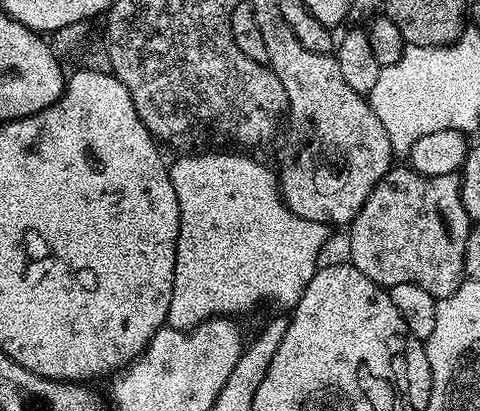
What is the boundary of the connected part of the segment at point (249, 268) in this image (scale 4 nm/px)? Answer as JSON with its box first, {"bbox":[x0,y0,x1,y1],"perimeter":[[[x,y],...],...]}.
{"bbox":[166,153,328,331],"perimeter":[[[183,153],[180,159],[171,159],[169,170],[173,181],[173,193],[177,193],[177,205],[179,206],[179,236],[177,237],[177,249],[175,250],[175,272],[173,273],[173,301],[169,301],[169,313],[167,314],[166,326],[176,327],[187,331],[203,323],[206,319],[216,317],[239,317],[242,311],[251,311],[258,303],[266,299],[272,299],[275,303],[284,303],[287,309],[294,308],[299,299],[305,293],[309,281],[315,275],[320,266],[319,254],[327,243],[328,224],[309,221],[305,217],[297,217],[287,208],[279,194],[277,175],[274,170],[270,171],[263,163],[250,159],[247,153],[211,153],[215,155],[203,155],[207,153]]]}

